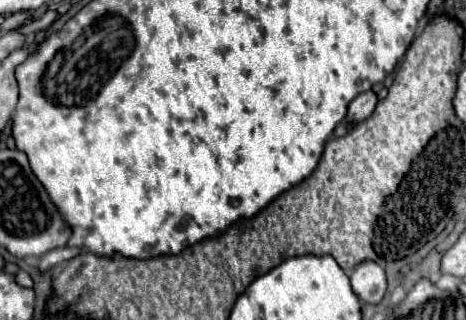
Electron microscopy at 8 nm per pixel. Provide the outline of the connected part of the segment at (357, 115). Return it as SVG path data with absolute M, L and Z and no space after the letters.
M365 91L365 93L359 93L351 103L349 103L349 111L347 111L347 119L351 123L357 123L357 121L363 121L367 119L377 107L377 95L373 91Z

